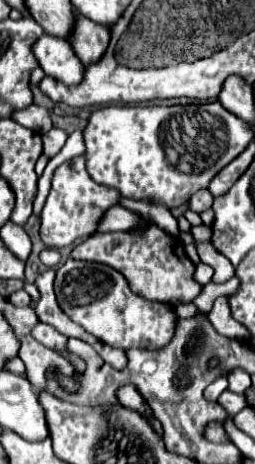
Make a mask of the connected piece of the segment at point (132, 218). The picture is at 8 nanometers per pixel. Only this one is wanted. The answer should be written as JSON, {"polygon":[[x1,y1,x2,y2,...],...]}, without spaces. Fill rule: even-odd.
{"polygon":[[111,206,111,210,107,210,107,214,103,216,103,222,99,222,99,232,127,232,137,224,141,224,141,218,135,212,129,212,121,206]]}

